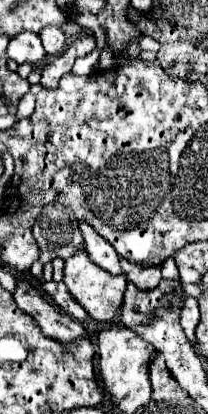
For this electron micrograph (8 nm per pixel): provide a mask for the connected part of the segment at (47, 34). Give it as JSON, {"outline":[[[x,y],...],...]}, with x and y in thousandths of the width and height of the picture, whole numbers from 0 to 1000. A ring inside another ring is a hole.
{"outline":[[[212,68],[202,77],[192,77],[192,92],[202,92],[202,106],[212,106],[212,121],[231,126],[231,130],[250,130],[250,135],[269,135],[269,130],[288,130],[298,121],[308,121],[308,111],[317,111],[317,87],[298,82],[298,72],[288,68]]]}

